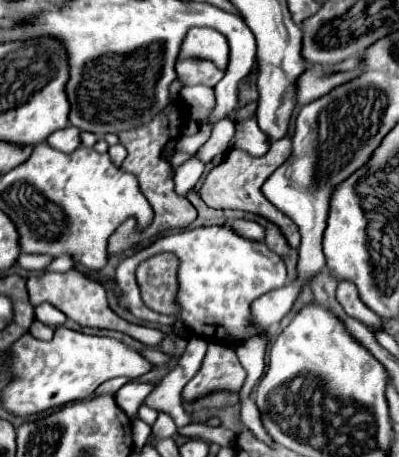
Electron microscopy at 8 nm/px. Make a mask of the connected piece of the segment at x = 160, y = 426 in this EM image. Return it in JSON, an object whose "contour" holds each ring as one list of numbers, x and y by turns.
{"contour":[[161,413,161,415,157,417,155,425,153,425,153,437,155,437,155,441,169,439,169,437,171,437,171,435,175,435,175,433,177,433,177,427,175,427,173,419,171,419,169,415]]}

